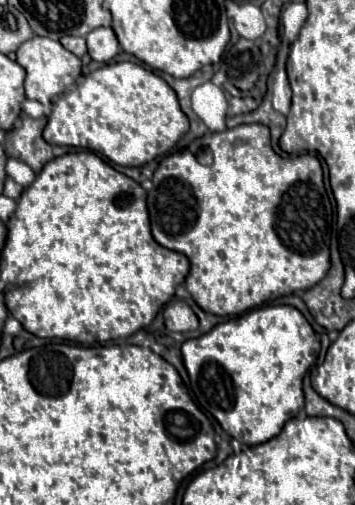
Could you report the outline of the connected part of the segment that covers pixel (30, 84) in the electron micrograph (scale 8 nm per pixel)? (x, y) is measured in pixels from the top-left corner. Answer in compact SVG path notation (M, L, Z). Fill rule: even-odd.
M34 36L32 40L24 42L16 54L18 54L18 64L26 70L26 80L24 80L26 98L38 100L44 106L50 106L56 96L64 94L70 86L74 86L74 82L82 72L80 58L76 58L72 52L68 52L60 42L52 38Z

